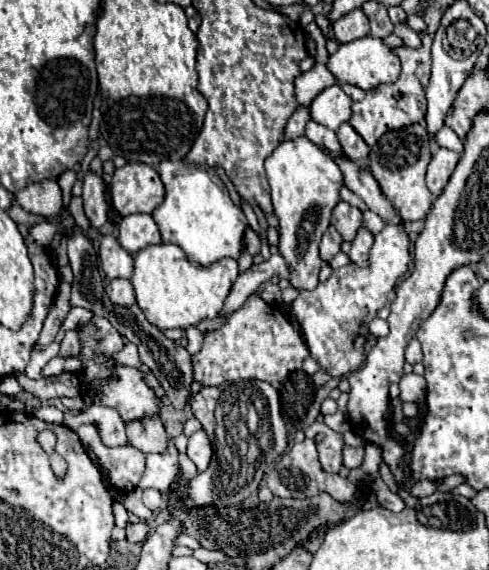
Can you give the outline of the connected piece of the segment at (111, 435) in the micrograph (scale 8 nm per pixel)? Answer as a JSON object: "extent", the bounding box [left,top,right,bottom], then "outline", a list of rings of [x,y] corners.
{"extent":[63,405,127,447],"outline":[[[91,405],[89,409],[81,411],[75,419],[75,415],[71,415],[69,411],[65,413],[63,423],[71,429],[75,429],[75,423],[93,423],[103,439],[103,443],[107,447],[121,447],[127,443],[125,437],[125,421],[121,419],[121,415],[117,415],[117,411],[113,411],[113,407],[105,407],[105,405]]]}

